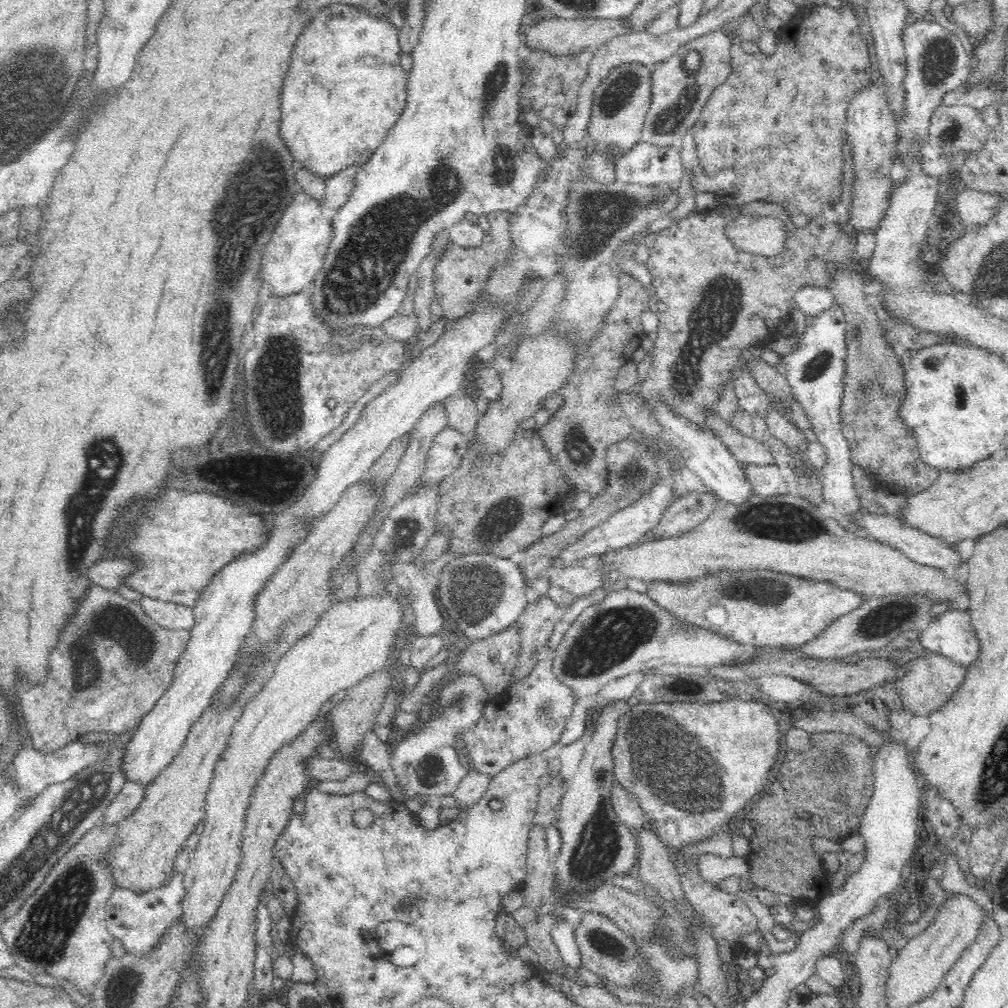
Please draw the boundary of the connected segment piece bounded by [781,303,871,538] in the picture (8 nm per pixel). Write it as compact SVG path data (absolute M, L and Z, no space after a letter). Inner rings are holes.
M834 303L818 316L806 315L805 321L806 330L798 340L798 349L781 356L782 364L786 366L786 378L792 387L795 400L800 403L809 418L811 429L817 436L816 440L820 441L827 456L826 464L820 469L820 473L823 479L823 497L834 507L831 516L848 532L871 538L866 529L854 521L854 516L860 512L860 499L853 481L854 463L851 459L850 445L842 433L840 424L847 355L845 314L842 307Z

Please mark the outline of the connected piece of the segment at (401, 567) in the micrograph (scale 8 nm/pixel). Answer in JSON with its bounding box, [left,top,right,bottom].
[392,558,446,636]

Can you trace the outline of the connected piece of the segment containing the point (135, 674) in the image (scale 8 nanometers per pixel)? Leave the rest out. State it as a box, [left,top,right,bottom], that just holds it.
[18,584,189,753]

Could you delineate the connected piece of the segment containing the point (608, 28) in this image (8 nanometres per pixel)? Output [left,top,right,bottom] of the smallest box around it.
[525,17,630,56]

